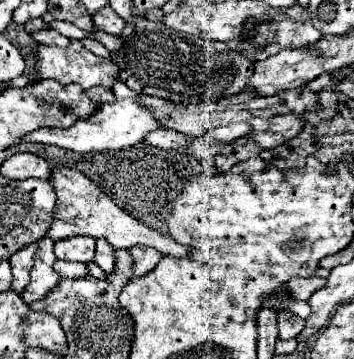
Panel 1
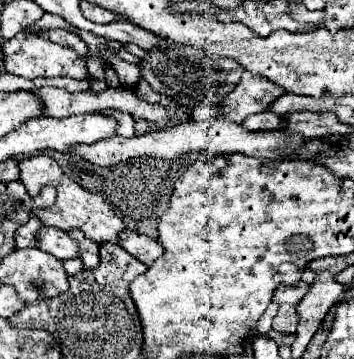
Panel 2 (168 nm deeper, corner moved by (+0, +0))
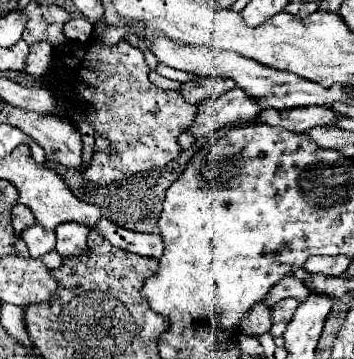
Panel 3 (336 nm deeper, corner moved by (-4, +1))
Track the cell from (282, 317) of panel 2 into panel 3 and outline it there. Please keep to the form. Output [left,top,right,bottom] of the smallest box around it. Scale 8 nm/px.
[270,299,298,339]

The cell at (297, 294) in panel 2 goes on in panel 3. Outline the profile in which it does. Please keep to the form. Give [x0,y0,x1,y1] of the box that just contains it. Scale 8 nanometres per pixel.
[262,275,310,307]

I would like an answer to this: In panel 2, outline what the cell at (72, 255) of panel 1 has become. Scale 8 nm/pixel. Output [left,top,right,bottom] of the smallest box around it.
[38,226,80,260]

